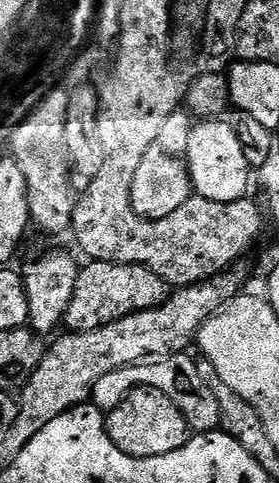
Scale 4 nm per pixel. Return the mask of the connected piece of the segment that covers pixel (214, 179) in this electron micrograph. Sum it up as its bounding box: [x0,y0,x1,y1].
[185,119,253,203]

